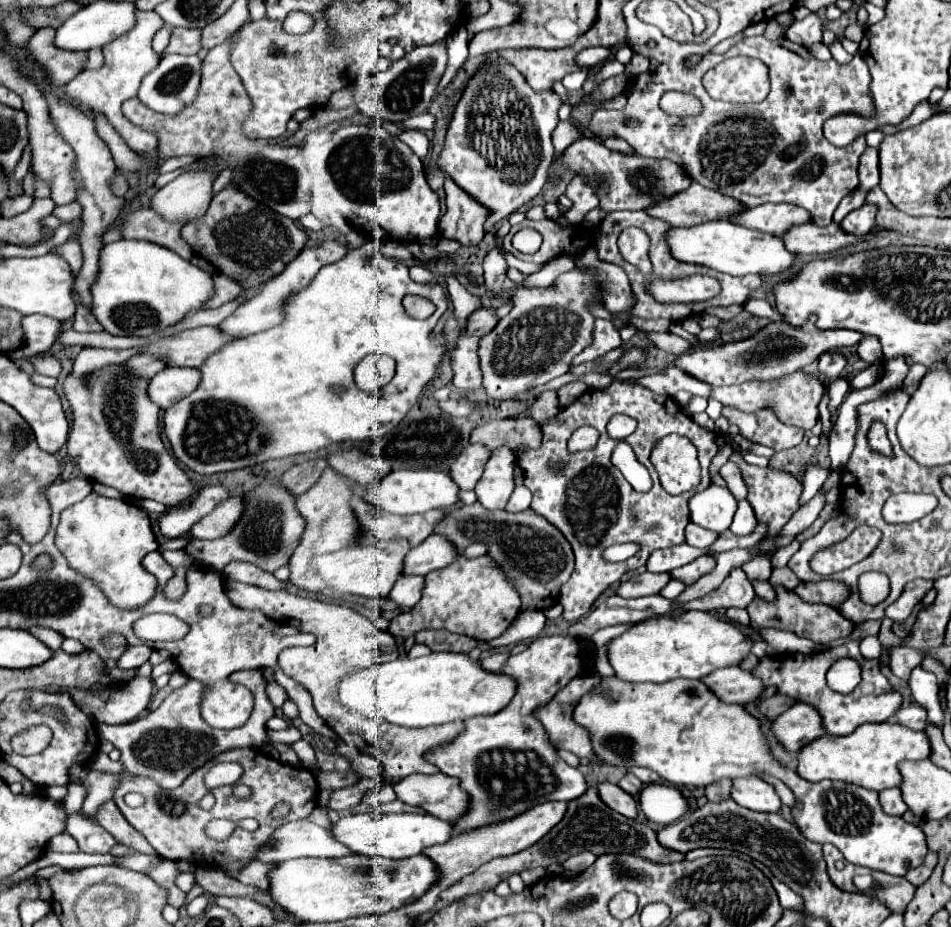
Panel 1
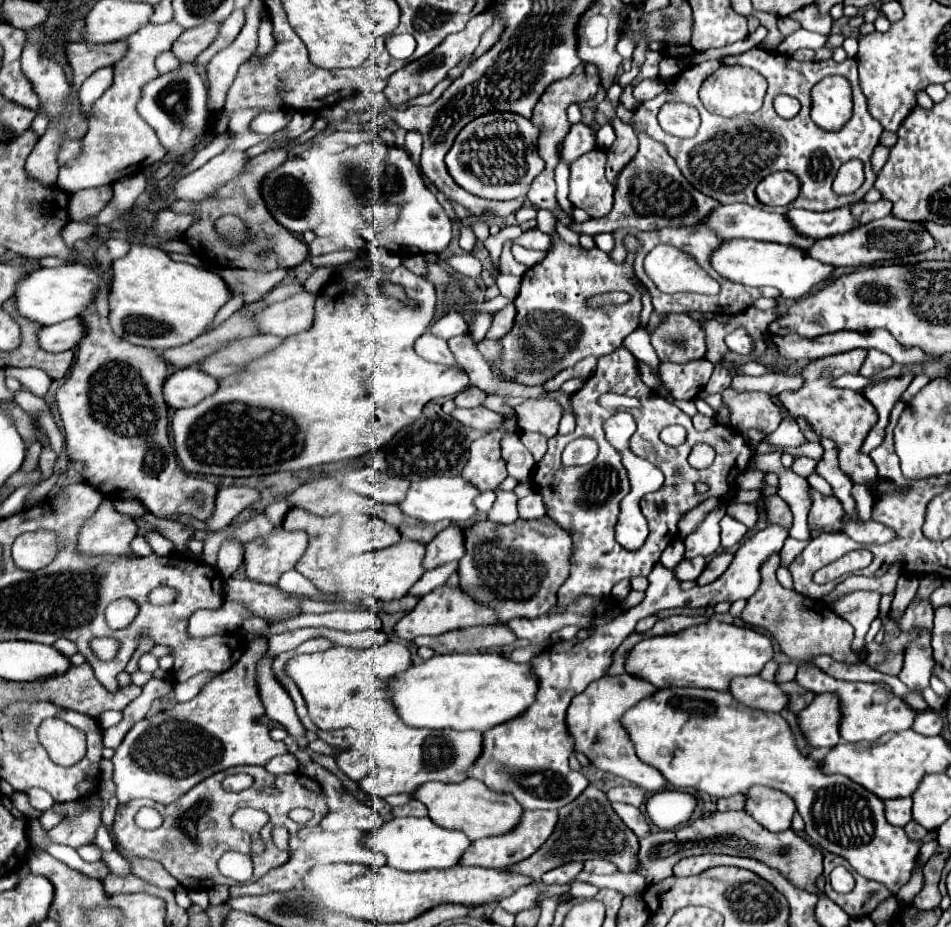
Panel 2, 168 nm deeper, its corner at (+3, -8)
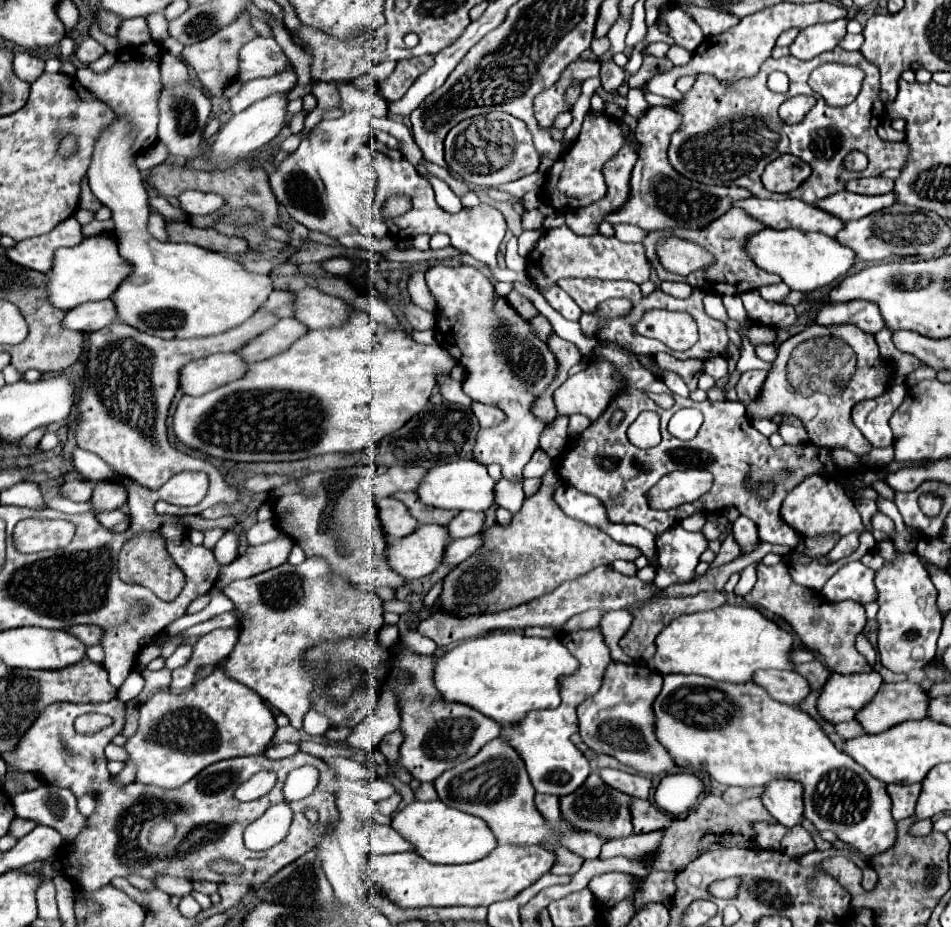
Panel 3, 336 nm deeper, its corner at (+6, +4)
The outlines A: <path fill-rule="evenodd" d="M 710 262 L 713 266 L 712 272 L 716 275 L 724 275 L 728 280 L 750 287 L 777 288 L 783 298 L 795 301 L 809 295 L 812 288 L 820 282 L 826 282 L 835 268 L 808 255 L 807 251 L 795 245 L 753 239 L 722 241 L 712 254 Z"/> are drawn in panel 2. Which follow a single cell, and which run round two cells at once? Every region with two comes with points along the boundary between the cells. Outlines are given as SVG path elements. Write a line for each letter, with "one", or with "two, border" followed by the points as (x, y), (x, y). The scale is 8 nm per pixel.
A: one

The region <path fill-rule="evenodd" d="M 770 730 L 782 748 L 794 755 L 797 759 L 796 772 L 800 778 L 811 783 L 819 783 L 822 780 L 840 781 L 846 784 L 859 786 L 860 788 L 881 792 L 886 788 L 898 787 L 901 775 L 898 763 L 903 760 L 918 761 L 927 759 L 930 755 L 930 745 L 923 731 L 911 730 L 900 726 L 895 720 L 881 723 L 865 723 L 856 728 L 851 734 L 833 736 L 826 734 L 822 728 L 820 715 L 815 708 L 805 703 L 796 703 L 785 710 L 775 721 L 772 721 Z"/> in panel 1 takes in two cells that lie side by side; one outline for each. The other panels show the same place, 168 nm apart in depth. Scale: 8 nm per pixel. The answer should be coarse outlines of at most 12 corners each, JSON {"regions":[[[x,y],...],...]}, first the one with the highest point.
{"regions":[[[793,704],[772,721],[780,746],[794,756],[826,734],[820,715]],[[895,720],[825,734],[795,757],[811,783],[898,787],[898,763],[927,759],[923,731]]]}

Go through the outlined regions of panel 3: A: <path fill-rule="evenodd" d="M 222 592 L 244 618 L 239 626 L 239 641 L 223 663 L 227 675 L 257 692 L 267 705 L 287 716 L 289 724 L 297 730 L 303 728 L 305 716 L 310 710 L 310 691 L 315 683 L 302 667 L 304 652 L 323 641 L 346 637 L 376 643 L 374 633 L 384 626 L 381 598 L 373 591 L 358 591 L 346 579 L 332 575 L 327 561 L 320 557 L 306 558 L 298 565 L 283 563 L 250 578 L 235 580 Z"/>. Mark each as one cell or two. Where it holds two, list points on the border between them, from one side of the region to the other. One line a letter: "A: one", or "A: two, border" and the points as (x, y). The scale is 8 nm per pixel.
A: one

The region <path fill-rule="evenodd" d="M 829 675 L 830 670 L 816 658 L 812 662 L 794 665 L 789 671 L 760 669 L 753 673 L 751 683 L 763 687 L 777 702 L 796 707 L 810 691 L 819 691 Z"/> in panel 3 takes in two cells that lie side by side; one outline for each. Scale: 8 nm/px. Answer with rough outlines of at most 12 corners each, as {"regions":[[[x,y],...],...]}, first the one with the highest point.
{"regions":[[[819,658],[794,665],[792,671],[807,679],[810,691],[825,685],[830,670]],[[760,669],[751,683],[793,707],[810,694],[792,670]]]}

